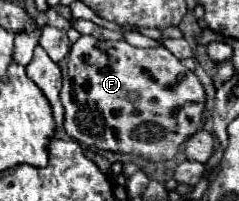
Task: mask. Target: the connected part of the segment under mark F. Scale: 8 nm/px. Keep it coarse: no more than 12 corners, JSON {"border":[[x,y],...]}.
{"border":[[81,36],[65,132],[169,160],[205,90],[167,48]]}

